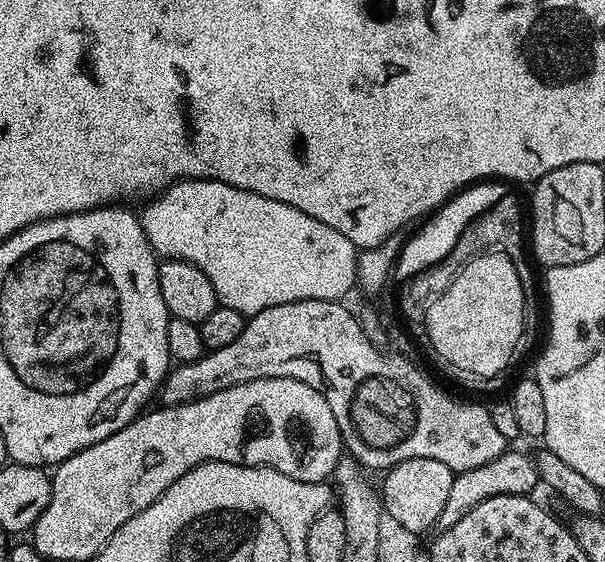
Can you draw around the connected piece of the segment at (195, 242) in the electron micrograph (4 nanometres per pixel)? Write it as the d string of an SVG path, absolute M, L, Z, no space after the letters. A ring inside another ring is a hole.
M177 180L174 184L163 189L150 201L151 204L144 212L141 212L143 222L143 233L155 251L156 257L163 260L184 260L199 270L204 271L205 278L213 282L213 290L219 296L219 303L229 310L237 310L245 318L250 318L265 310L269 306L281 306L285 302L297 302L305 299L323 299L342 301L350 294L351 287L356 287L356 272L358 270L357 249L345 234L337 234L333 226L325 226L325 222L317 222L317 218L309 218L309 214L301 214L293 206L285 206L285 202L277 202L273 198L265 198L261 194L253 194L249 190L241 190L229 186L220 180Z

